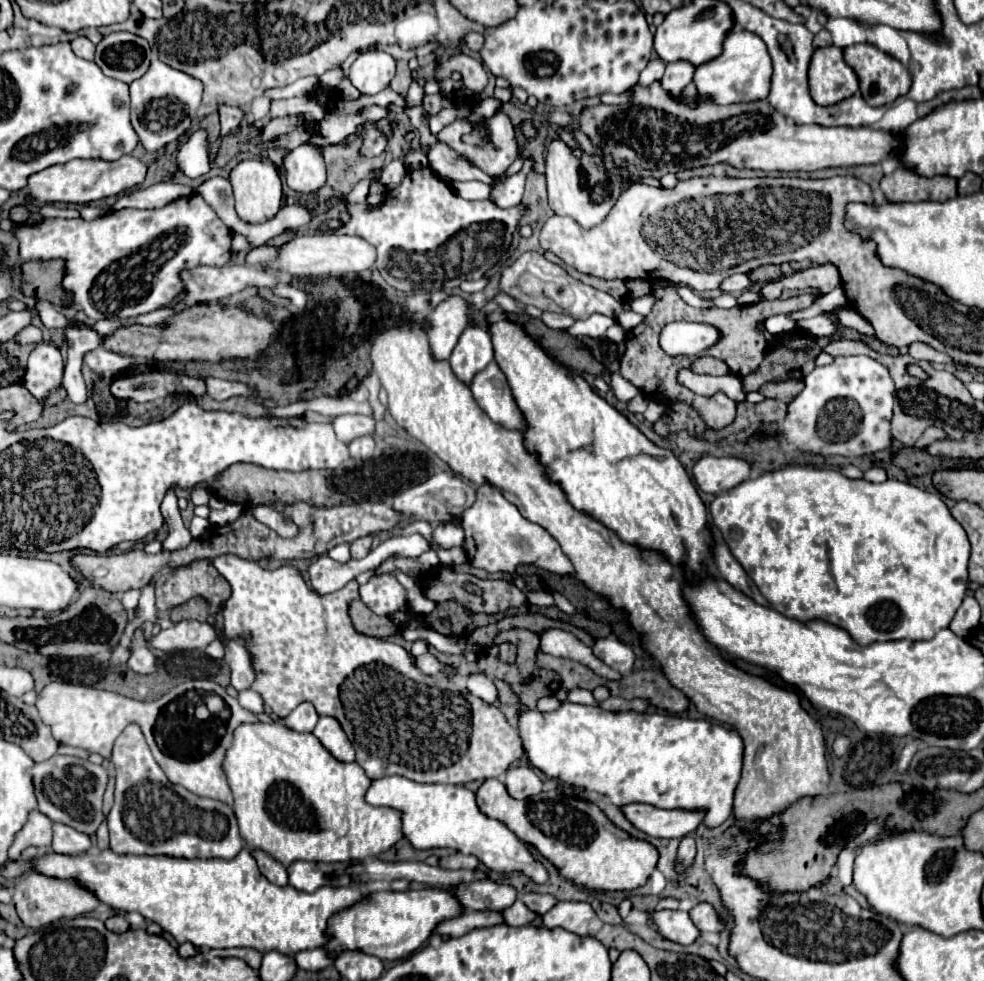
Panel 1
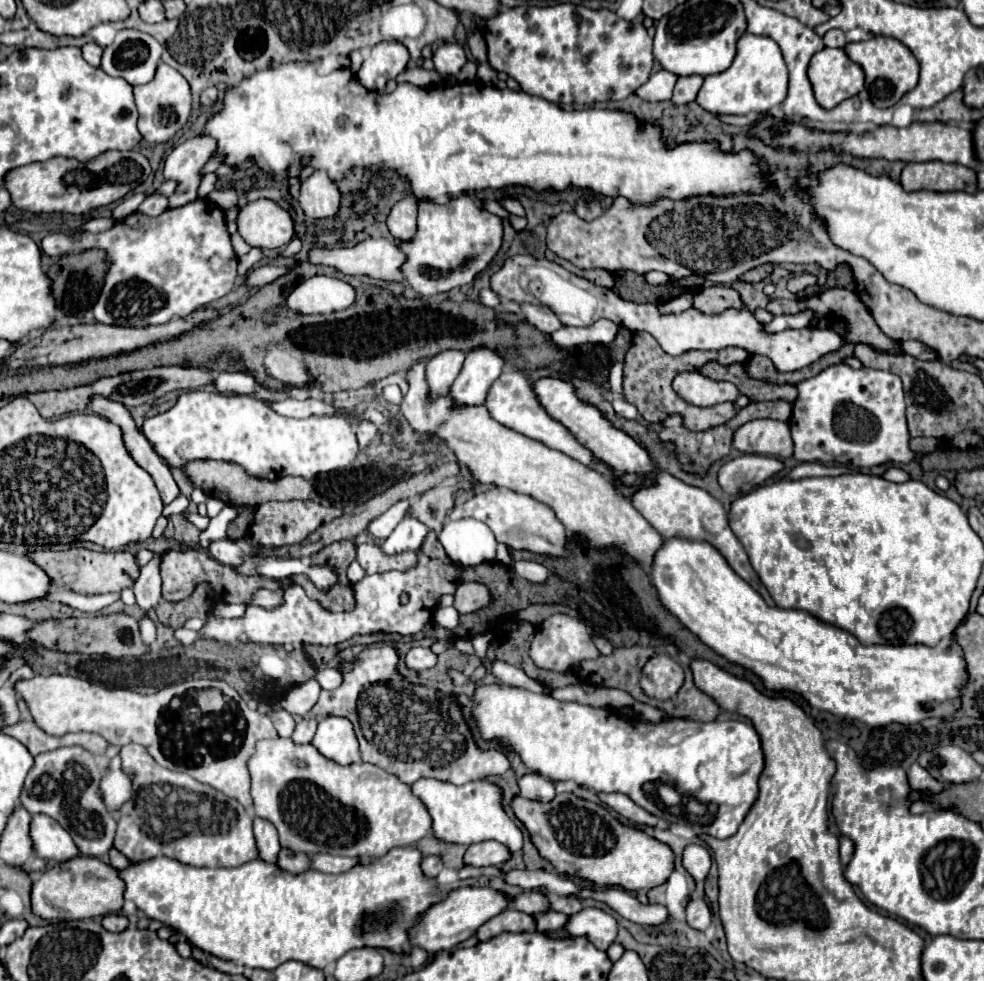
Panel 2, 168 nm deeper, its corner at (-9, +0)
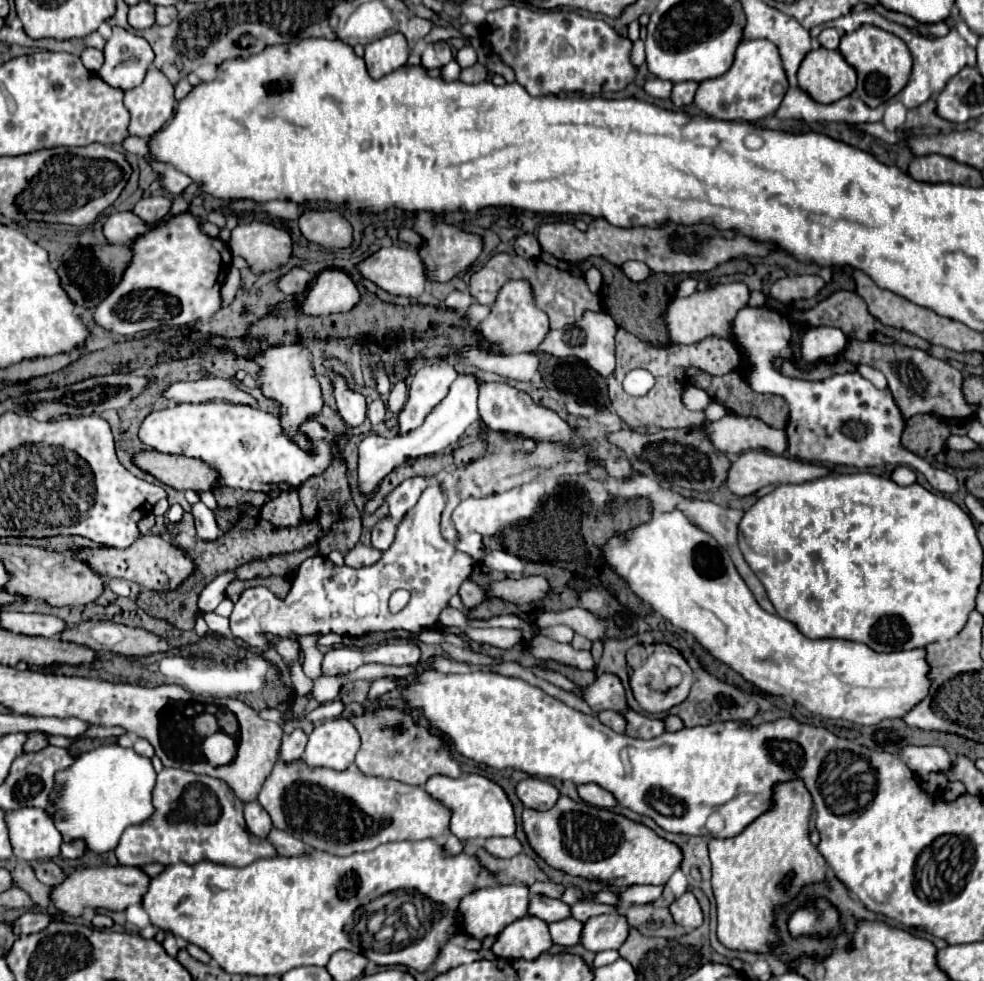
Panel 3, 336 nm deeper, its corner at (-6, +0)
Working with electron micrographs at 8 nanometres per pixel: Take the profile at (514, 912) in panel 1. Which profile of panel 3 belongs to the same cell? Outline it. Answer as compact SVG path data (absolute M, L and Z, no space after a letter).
M567 918L567 920L561 920L561 922L549 924L549 930L551 930L551 938L553 938L555 944L571 948L571 946L575 946L575 944L581 942L583 922Z

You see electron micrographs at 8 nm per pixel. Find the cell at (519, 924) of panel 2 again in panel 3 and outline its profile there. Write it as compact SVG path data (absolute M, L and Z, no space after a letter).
M527 916L509 924L493 944L493 954L511 960L537 960L537 956L549 952L553 940L549 936L549 924L537 916Z

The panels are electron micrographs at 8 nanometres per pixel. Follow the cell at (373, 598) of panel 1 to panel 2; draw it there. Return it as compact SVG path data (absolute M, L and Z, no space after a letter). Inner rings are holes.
M430 532L418 550L418 566L408 572L386 572L372 574L364 580L352 584L356 596L356 608L352 612L330 612L318 600L306 596L300 586L290 586L284 594L284 606L276 610L264 610L250 606L240 620L226 620L210 616L200 628L200 638L218 642L260 642L260 644L340 644L354 634L374 634L374 632L398 632L398 634L418 634L436 610L436 600L442 594L454 594L458 586L458 566L448 560L436 534ZM412 592L408 602L402 604L400 596Z

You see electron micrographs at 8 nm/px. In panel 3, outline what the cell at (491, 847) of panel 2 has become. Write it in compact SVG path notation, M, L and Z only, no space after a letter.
M515 836L509 838L487 838L485 850L497 858L513 858L523 852L521 842Z

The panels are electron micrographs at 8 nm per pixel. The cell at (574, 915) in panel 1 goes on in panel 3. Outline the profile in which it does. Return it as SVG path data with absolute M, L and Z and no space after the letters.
M601 914L593 916L589 922L585 922L581 944L589 952L603 952L603 950L619 950L621 944L629 936L629 922L621 914Z

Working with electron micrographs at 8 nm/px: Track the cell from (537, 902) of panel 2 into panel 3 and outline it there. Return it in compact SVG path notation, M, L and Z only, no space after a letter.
M531 896L529 914L553 924L557 920L569 918L571 916L571 906L565 904L563 900L553 900L553 898L547 898L547 896Z

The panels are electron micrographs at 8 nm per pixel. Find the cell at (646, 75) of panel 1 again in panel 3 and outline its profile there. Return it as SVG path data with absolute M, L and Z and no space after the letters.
M653 78L653 80L647 80L643 88L645 88L645 92L647 92L649 96L653 96L653 98L669 98L673 84L667 82L667 80Z

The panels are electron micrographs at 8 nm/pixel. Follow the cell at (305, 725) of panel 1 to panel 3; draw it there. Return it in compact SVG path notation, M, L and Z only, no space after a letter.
M293 730L293 734L285 736L283 744L281 744L281 754L279 754L279 760L283 762L293 762L293 760L299 760L303 756L303 750L305 750L305 744L307 744L307 734L303 730Z

